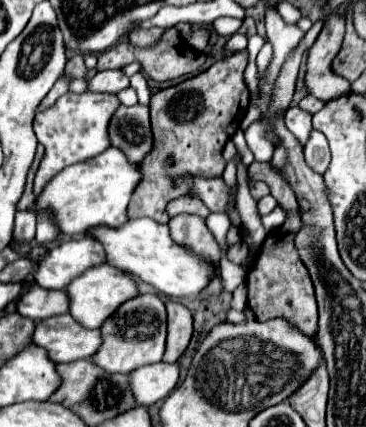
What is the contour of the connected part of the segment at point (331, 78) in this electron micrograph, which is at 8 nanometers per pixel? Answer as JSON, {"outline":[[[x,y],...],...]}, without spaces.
{"outline":[[[332,17],[324,23],[322,33],[308,51],[304,85],[308,95],[314,95],[324,103],[350,91],[350,81],[342,79],[338,73],[332,71],[332,61],[340,51],[342,37],[344,37],[344,19]]]}

